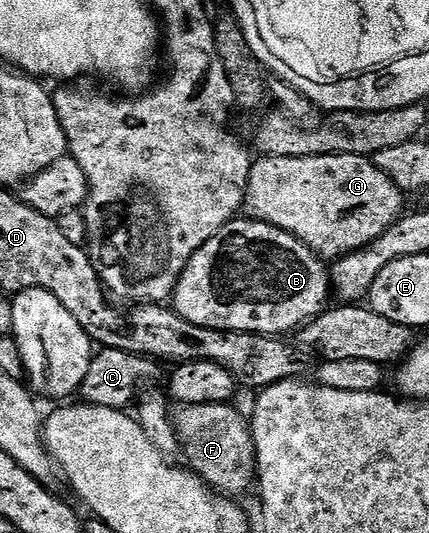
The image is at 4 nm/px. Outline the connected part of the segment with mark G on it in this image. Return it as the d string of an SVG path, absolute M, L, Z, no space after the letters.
M260 156L250 170L242 208L251 219L273 224L294 234L294 238L301 240L321 260L335 262L382 238L382 234L386 234L386 230L390 230L390 226L394 226L394 222L405 215L404 200L406 196L400 187L376 165L375 159L366 156Z

